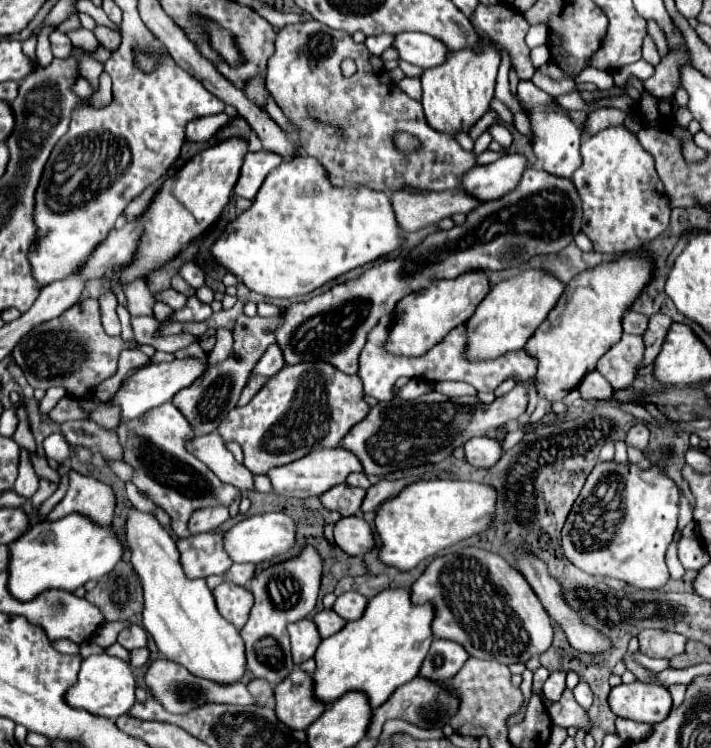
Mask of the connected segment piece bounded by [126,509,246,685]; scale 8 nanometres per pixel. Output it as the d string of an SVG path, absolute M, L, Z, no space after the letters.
M130 509L126 521L126 541L132 553L130 561L144 589L144 629L154 637L158 651L200 679L220 685L240 681L246 673L244 641L240 633L218 613L206 581L186 577L174 539L152 513Z

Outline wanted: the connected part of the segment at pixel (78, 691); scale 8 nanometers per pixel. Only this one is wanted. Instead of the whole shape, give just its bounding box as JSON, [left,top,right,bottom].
[64,653,136,721]

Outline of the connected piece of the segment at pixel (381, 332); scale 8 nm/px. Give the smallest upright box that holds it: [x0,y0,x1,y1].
[358,315,536,401]

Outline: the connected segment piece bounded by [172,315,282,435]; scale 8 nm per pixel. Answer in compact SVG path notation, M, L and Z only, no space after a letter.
M240 315L236 319L234 329L232 329L232 333L234 333L232 355L218 365L208 365L208 369L204 371L204 375L200 379L196 379L190 387L176 393L172 403L184 413L184 417L188 419L192 429L196 429L198 435L206 435L206 433L216 431L216 427L228 415L228 411L236 407L238 397L240 397L244 385L248 383L248 377L250 377L254 365L264 355L268 345L276 343L276 329L280 325L282 325L282 317L260 317L260 315L246 317L246 315Z

